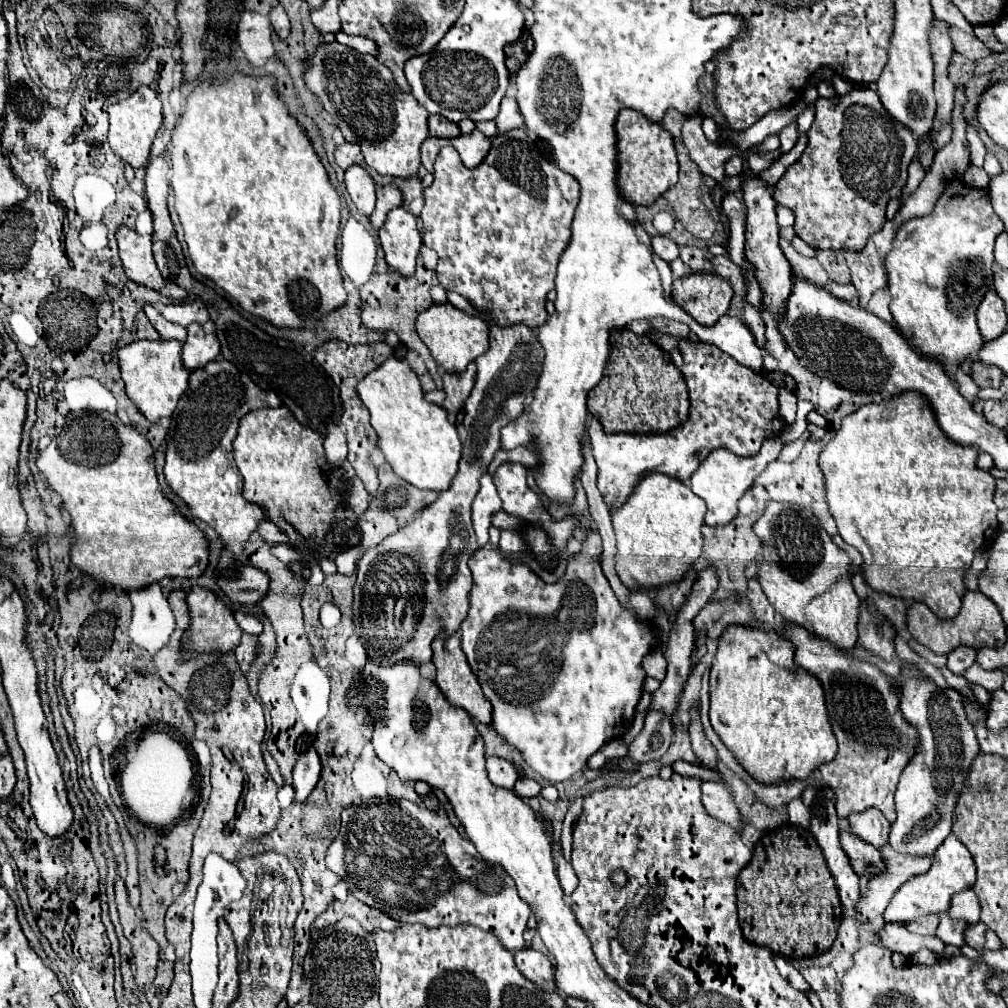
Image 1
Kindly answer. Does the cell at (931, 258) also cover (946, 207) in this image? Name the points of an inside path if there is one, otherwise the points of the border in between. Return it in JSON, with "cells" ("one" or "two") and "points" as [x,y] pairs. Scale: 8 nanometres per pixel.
{"cells":"one","points":[[934,262]]}

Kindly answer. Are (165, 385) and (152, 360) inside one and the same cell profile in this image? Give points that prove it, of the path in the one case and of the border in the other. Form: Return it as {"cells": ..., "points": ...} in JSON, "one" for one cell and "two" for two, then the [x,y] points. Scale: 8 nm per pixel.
{"cells":"one","points":[[163,370]]}

